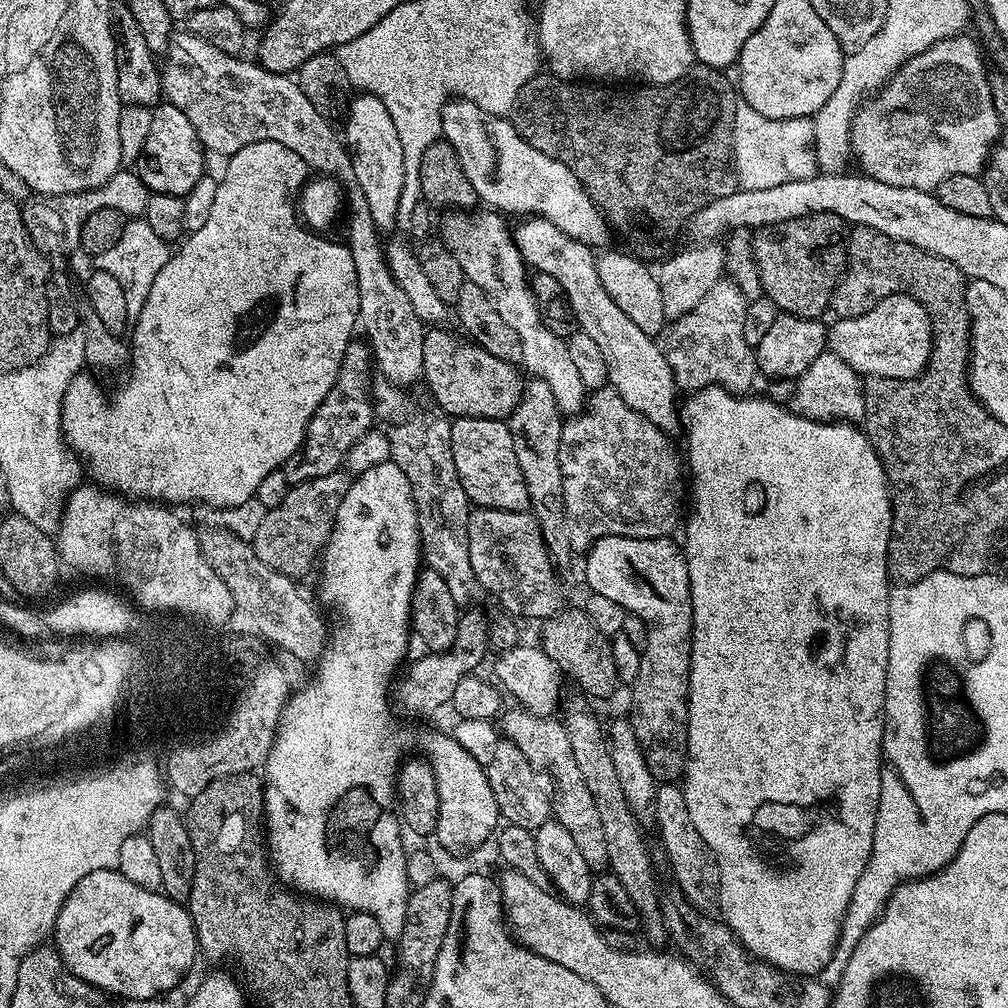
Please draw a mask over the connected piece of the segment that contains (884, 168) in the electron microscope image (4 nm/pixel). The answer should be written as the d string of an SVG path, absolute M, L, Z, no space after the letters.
M957 34L948 37L947 40L939 40L934 46L922 50L922 54L910 58L893 74L892 79L883 88L879 89L878 95L872 98L877 98L877 100L869 99L867 103L857 108L856 117L852 119L852 151L855 163L858 162L864 167L861 168L863 175L878 182L886 182L890 186L916 188L919 192L932 192L938 188L944 179L949 178L950 175L970 174L980 176L983 173L984 166L988 163L988 156L992 153L992 149L997 147L999 141L996 139L1000 136L1002 114L997 110L996 101L992 98L993 85L991 83L988 84L988 72L984 69L984 62L986 63L985 57L982 55L977 41L971 35L969 37L964 35Z

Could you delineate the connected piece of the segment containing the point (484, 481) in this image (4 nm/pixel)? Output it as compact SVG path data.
M468 416L453 419L450 442L462 490L466 490L469 501L476 508L514 512L523 512L528 508L522 466L518 466L518 457L514 454L514 438L503 419Z

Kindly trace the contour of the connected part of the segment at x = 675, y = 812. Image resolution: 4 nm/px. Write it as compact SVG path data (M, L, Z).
M664 782L656 789L656 807L654 817L660 826L660 836L664 842L664 852L668 855L668 864L672 867L672 876L680 887L680 892L704 914L717 911L720 903L720 867L716 856L706 846L702 834L698 834L698 826L690 818L690 810L686 810L686 798L683 787L676 782Z

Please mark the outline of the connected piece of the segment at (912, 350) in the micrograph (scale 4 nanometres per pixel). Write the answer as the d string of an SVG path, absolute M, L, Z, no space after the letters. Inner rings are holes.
M913 296L882 298L864 316L833 319L828 328L827 351L838 354L861 377L881 376L909 380L928 367L932 353L932 323L928 311Z

